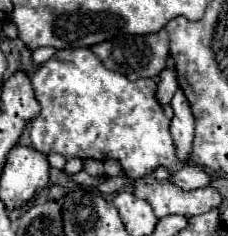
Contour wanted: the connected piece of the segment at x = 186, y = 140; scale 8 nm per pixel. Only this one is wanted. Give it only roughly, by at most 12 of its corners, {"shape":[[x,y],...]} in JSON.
{"shape":[[182,89],[172,97],[170,133],[182,161],[190,159],[194,115]]}

